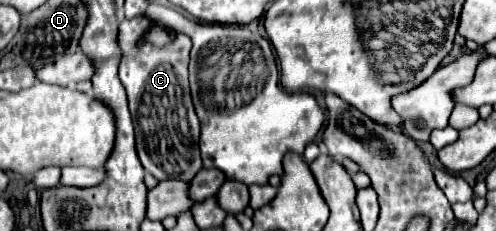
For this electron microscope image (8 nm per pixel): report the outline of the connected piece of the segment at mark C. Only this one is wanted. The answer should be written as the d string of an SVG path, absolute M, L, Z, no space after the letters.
M138 16L132 20L122 20L118 30L118 42L122 48L120 80L130 102L138 158L144 170L158 180L190 182L202 168L198 150L200 122L194 114L188 88L188 54L192 44L186 34L168 28L168 32L172 32L172 44L166 44L166 48L156 48L144 40L144 32L148 32L148 28L150 20L146 16Z

